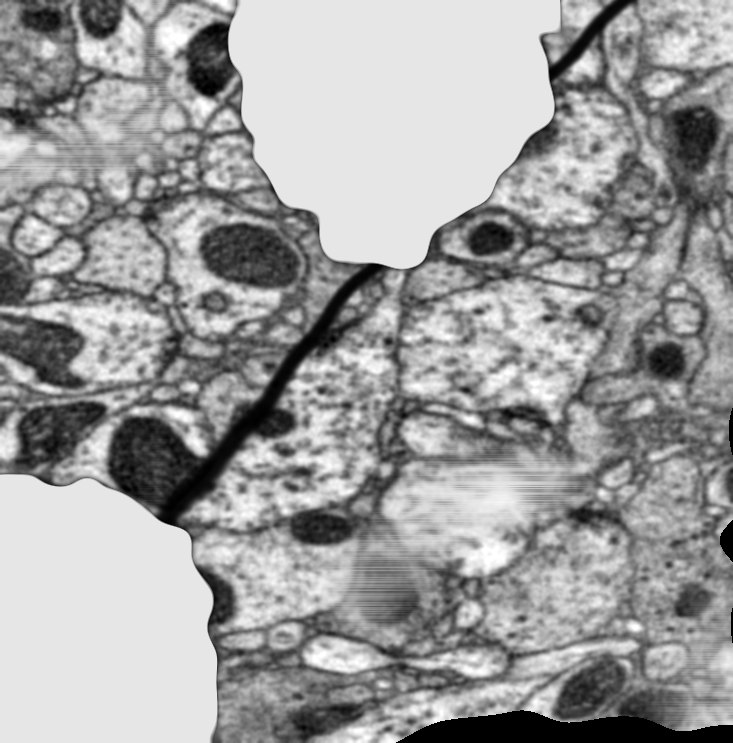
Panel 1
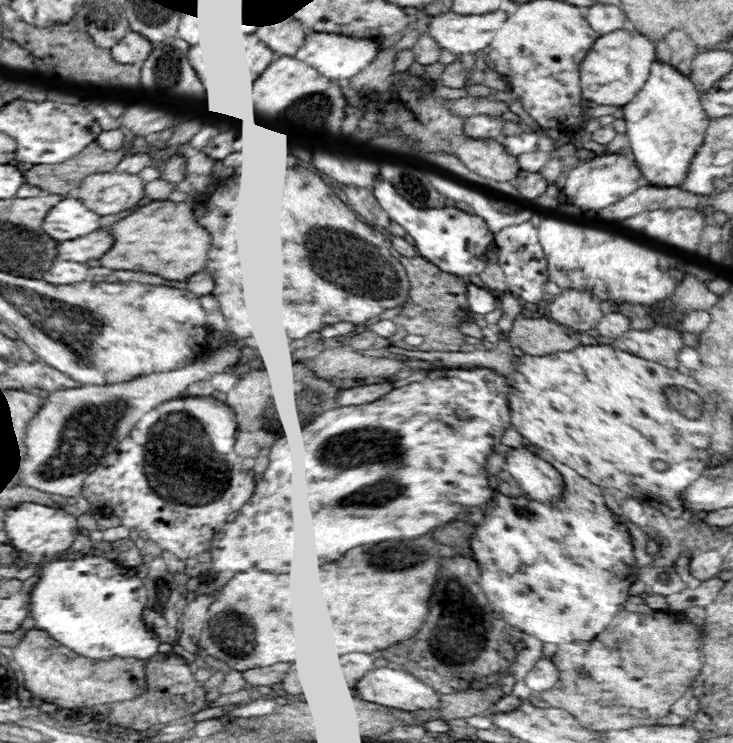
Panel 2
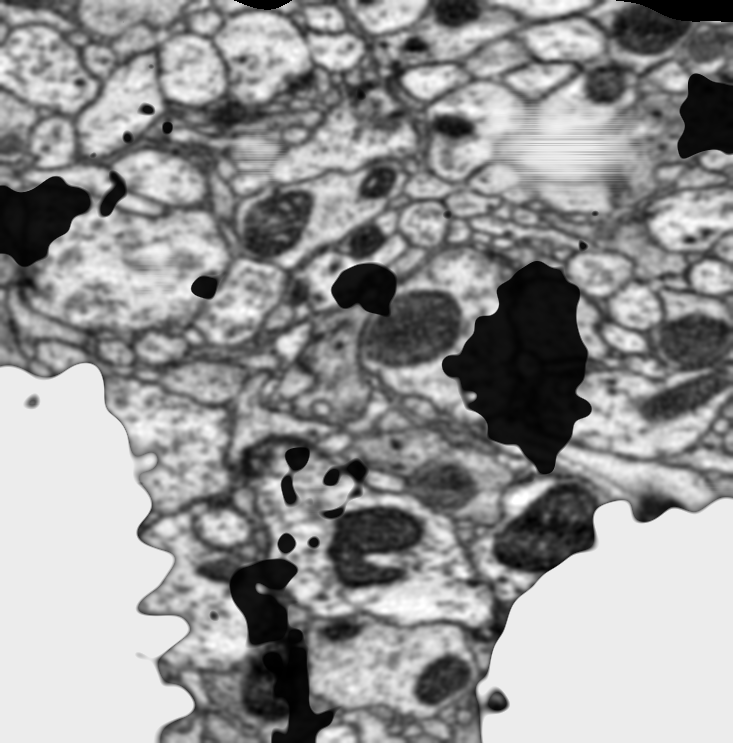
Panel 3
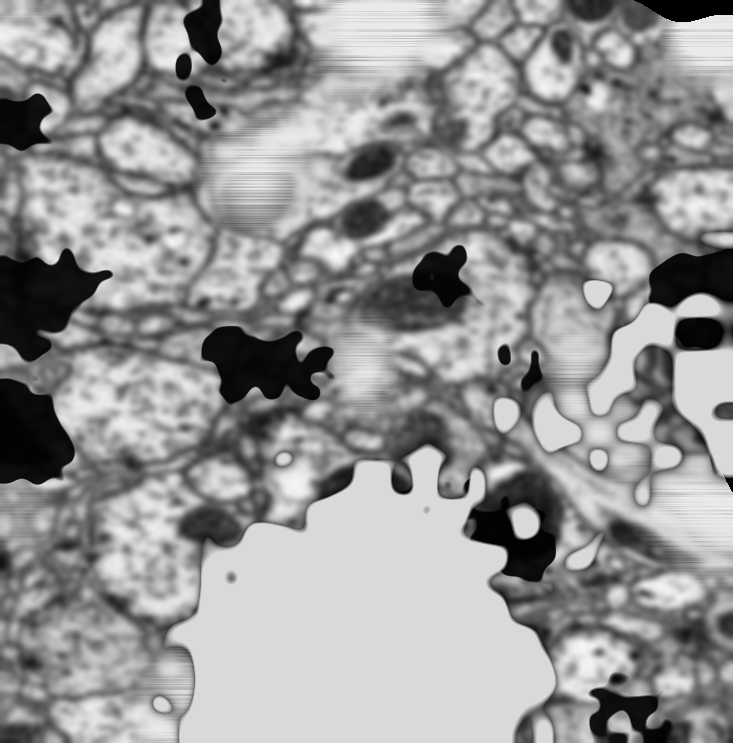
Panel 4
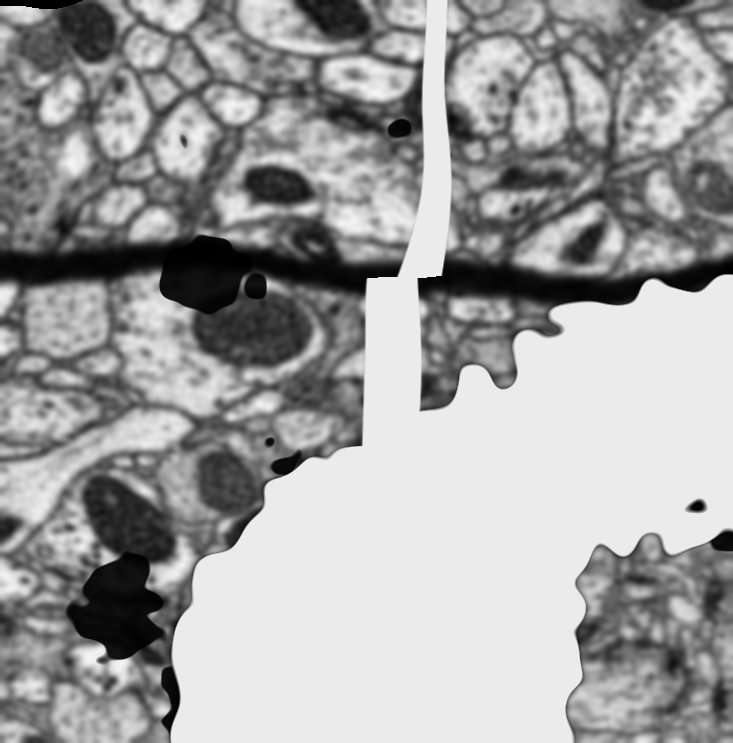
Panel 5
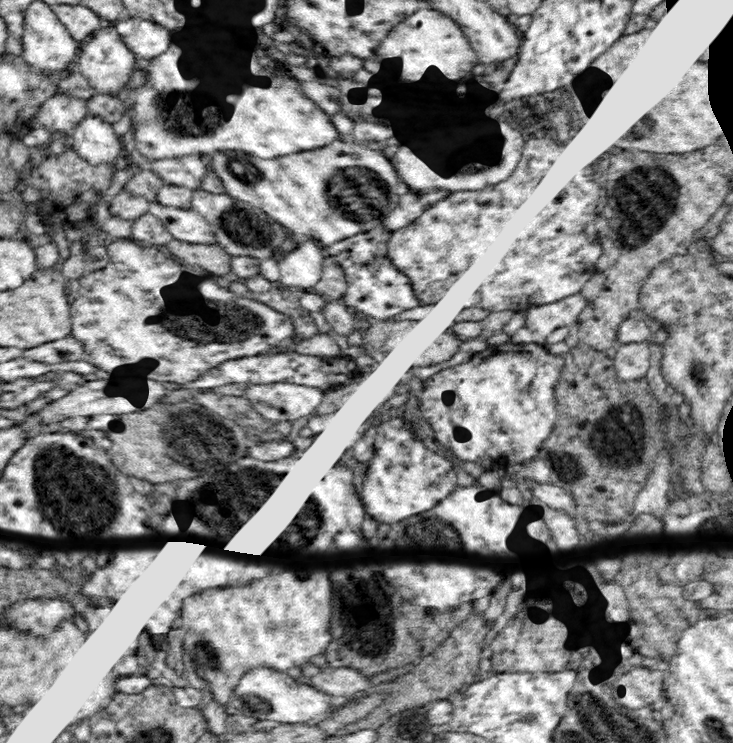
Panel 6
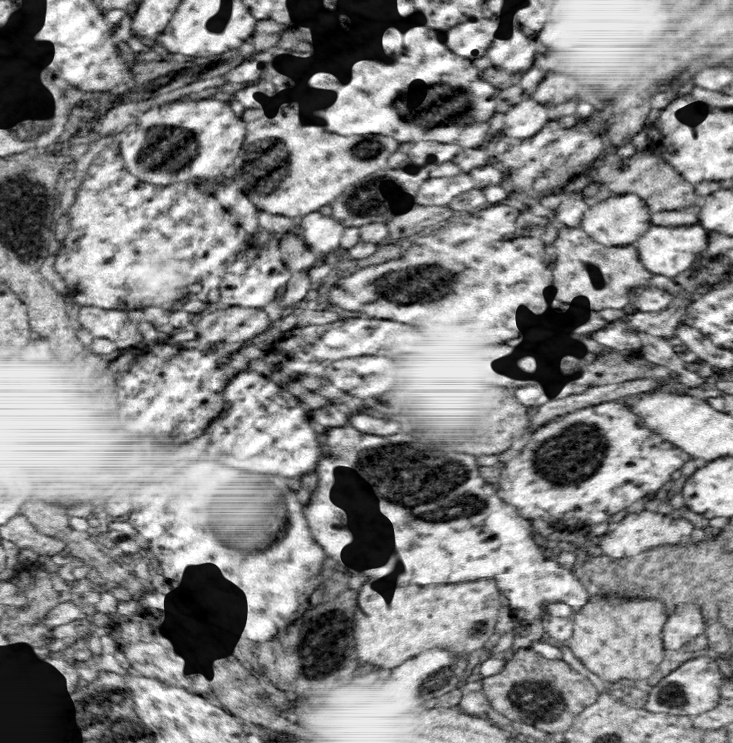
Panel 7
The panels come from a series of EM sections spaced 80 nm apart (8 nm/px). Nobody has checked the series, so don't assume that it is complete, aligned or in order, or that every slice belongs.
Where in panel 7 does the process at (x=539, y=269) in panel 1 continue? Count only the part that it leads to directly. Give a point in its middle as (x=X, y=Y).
(x=117, y=326)

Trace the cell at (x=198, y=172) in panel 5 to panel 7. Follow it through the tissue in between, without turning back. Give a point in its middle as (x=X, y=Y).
(x=510, y=50)

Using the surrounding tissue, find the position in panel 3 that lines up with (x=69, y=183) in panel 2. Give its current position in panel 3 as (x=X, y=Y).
(x=644, y=269)

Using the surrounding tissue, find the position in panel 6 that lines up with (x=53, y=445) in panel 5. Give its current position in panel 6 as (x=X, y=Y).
(x=9, y=417)

